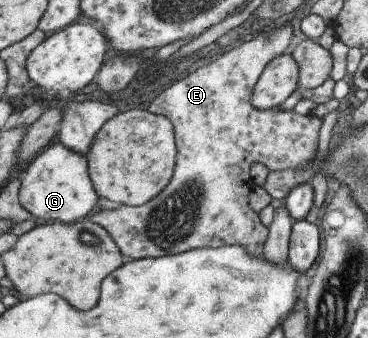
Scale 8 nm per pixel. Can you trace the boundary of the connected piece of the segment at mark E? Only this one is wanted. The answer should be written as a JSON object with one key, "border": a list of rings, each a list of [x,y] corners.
{"border":[[[289,21],[284,27],[267,33],[261,32],[254,38],[233,49],[227,48],[222,55],[218,54],[215,61],[201,65],[175,81],[149,103],[149,113],[166,117],[173,126],[176,160],[170,180],[155,197],[143,205],[99,208],[89,214],[89,222],[100,225],[109,234],[121,255],[140,260],[175,255],[189,249],[239,246],[253,258],[262,257],[268,228],[259,222],[257,214],[247,204],[247,194],[252,187],[249,167],[253,163],[261,163],[269,172],[274,172],[307,166],[306,163],[315,158],[321,118],[312,113],[302,116],[292,109],[283,111],[277,107],[260,110],[251,105],[252,89],[262,67],[271,58],[283,53],[291,39]]]}

